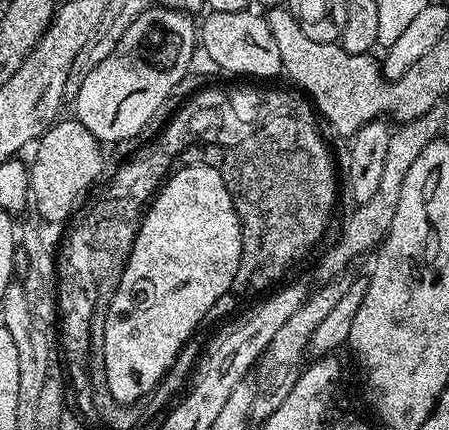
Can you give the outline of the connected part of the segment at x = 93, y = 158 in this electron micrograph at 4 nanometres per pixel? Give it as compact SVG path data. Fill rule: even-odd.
M57 119L41 134L33 151L33 161L28 162L32 208L46 223L68 222L79 202L90 192L88 189L96 183L97 176L107 166L102 142L97 141L95 135L91 135L91 131L87 131L81 121Z

